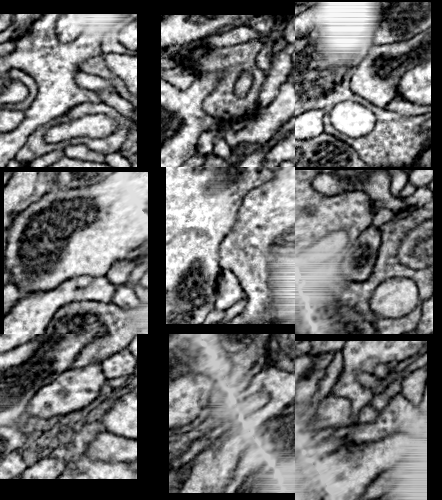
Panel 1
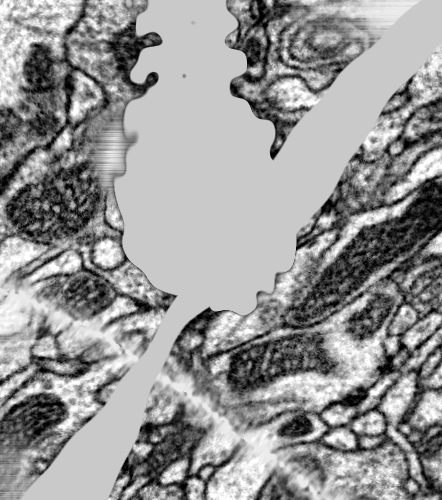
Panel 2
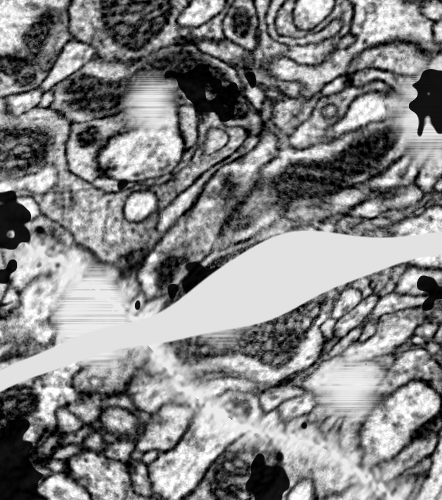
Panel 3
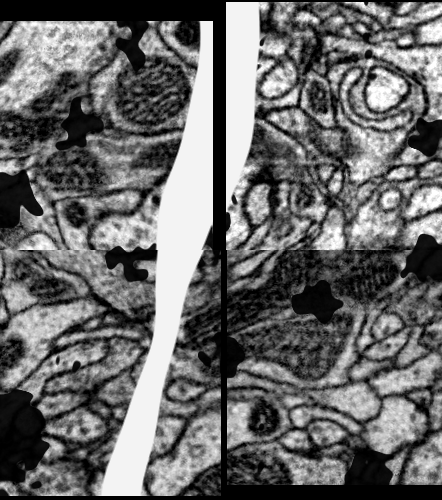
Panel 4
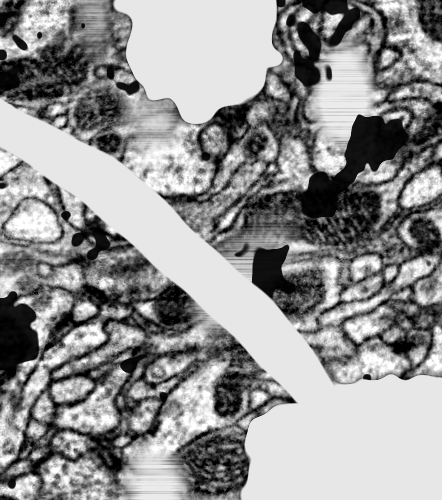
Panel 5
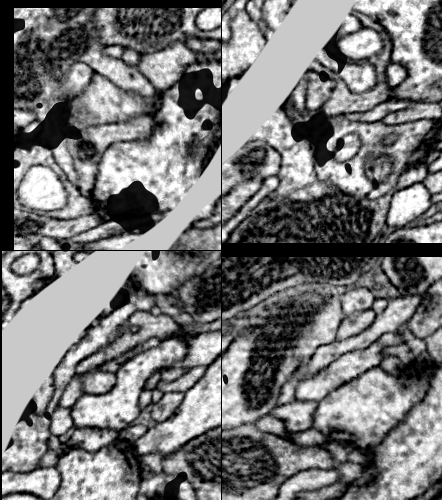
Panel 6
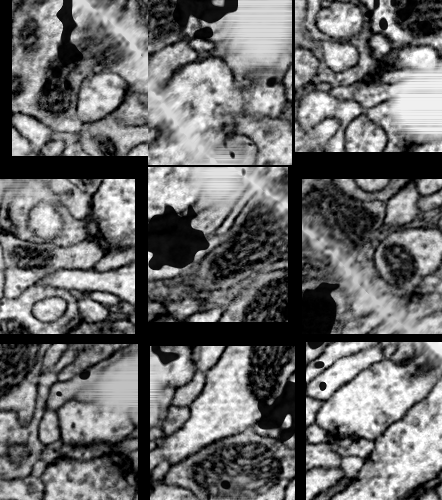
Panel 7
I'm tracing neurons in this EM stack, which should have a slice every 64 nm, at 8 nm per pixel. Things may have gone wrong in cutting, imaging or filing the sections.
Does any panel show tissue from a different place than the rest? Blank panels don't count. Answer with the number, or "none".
none

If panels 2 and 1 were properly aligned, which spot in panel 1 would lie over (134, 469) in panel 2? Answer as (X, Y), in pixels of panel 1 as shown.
(207, 154)

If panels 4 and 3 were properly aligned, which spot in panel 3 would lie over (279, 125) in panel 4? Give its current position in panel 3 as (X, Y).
(206, 49)

